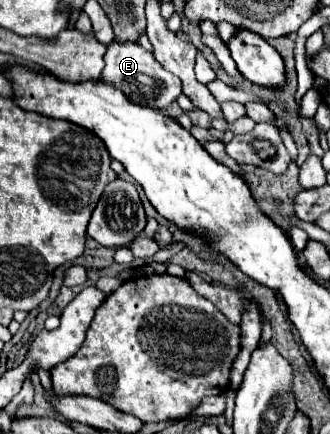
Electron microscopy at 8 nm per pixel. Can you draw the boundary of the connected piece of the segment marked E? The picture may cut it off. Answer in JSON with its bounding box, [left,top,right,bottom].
[102,41,182,111]

